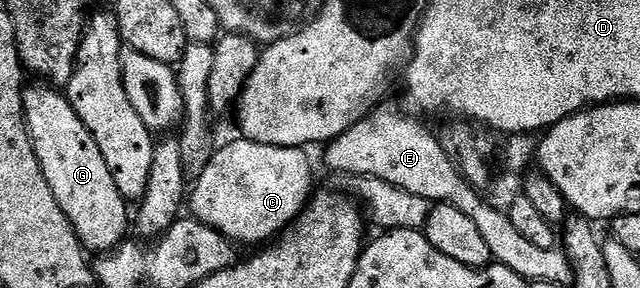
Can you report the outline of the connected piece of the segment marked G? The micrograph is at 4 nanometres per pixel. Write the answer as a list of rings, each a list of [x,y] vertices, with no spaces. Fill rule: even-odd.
[[[34,83],[22,94],[26,126],[32,139],[32,147],[40,159],[44,179],[60,203],[60,211],[72,223],[76,235],[91,254],[101,255],[122,244],[128,233],[132,217],[126,209],[128,202],[120,195],[112,171],[96,147],[96,139],[80,123],[80,115],[70,106],[70,100],[57,88],[46,83]],[[127,229],[127,233],[126,233]],[[94,252],[94,253],[93,253]]]

